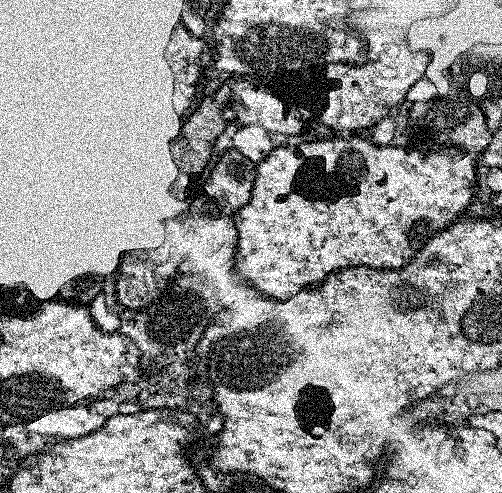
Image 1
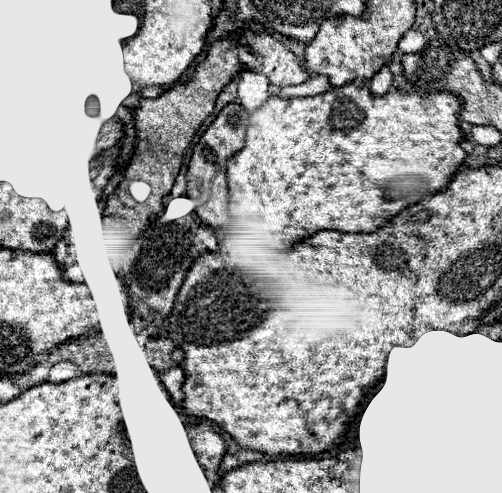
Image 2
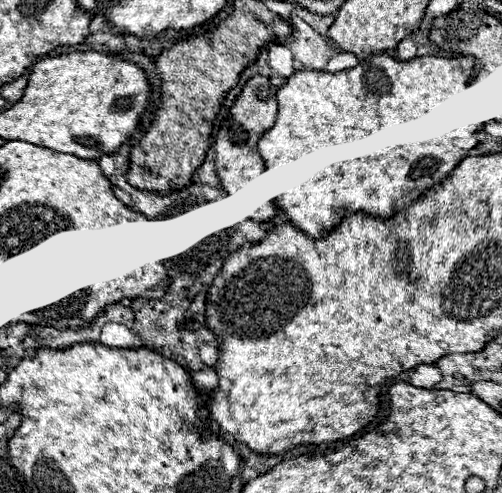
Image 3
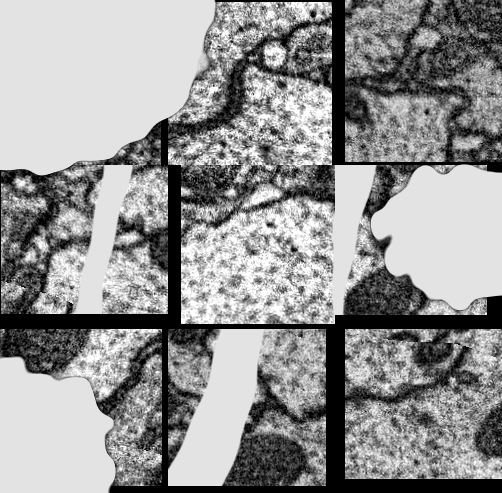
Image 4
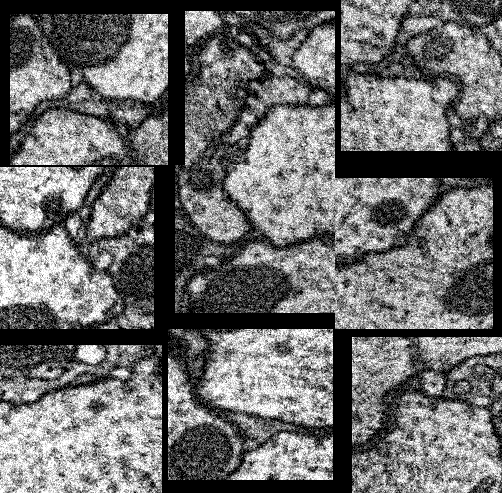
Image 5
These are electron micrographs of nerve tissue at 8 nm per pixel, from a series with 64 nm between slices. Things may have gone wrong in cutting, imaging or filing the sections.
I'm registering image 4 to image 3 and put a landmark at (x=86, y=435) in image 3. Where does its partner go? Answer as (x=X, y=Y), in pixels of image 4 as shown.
(x=228, y=300)

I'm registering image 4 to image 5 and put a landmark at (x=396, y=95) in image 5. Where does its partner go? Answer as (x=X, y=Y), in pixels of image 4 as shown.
(x=405, y=106)

